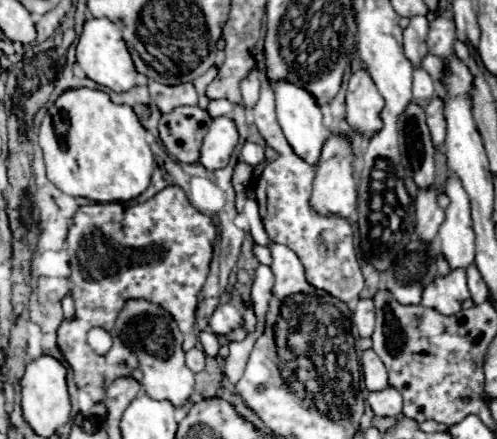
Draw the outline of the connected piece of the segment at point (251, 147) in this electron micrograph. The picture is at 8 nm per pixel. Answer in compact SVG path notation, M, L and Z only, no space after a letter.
M244 142L242 150L240 150L240 160L250 166L258 166L264 160L264 148L254 142Z

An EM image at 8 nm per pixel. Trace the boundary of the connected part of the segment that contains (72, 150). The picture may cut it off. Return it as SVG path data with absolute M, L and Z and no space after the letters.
M78 88L78 90L66 90L50 108L48 108L48 114L46 118L42 120L42 126L40 126L40 146L44 150L44 162L46 162L46 172L48 172L48 180L52 184L56 184L64 194L68 196L82 196L82 198L88 198L92 202L128 202L128 200L134 200L138 198L150 184L150 176L152 176L152 170L154 170L154 156L152 156L152 150L146 142L146 130L144 126L138 122L136 114L132 112L130 106L118 106L114 104L106 92L102 90L90 90L90 88Z

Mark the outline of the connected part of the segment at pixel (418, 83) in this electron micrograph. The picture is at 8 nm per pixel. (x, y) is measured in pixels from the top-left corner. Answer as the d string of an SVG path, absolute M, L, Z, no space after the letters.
M416 68L414 70L414 102L418 102L418 106L426 106L432 96L434 96L434 80L430 78L428 72L424 72L422 68Z

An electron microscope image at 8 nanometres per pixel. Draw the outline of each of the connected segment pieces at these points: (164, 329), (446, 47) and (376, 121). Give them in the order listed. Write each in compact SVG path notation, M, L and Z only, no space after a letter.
M128 300L116 320L116 334L128 348L138 352L140 370L144 374L142 386L150 398L168 400L176 408L188 404L194 390L194 372L184 364L182 332L162 306L148 300Z
M446 10L430 22L430 32L428 32L430 54L448 58L454 52L454 42L456 42L456 26L450 10Z
M366 70L352 72L346 90L346 112L350 126L364 136L372 136L382 128L382 106L384 100L378 94L378 88L374 86L370 74L366 74Z

